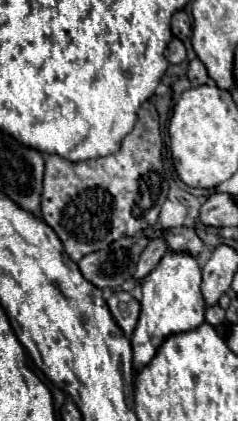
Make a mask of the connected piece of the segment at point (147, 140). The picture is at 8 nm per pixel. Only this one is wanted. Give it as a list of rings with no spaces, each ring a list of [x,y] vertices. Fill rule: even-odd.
[[[148,101],[140,107],[138,121],[122,141],[118,153],[80,163],[68,163],[58,155],[44,157],[42,219],[56,231],[72,261],[78,263],[84,255],[106,249],[124,235],[136,235],[156,225],[160,207],[168,195],[160,149],[158,111]]]

